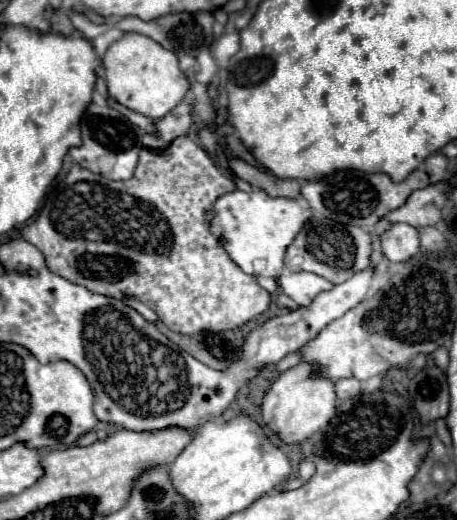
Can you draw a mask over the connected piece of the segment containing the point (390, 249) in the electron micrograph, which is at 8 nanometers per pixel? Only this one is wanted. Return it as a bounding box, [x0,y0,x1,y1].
[381,223,419,261]

